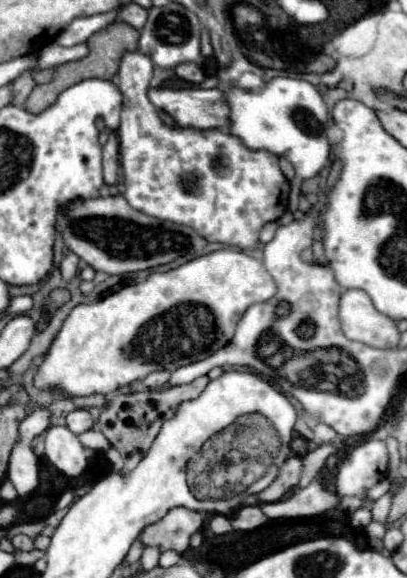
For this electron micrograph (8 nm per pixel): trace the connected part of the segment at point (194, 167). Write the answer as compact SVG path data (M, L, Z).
M130 50L130 52L124 52L122 56L122 62L120 62L120 72L118 72L118 80L120 80L120 90L124 92L124 112L122 112L122 124L118 128L118 138L120 138L120 158L122 158L122 172L124 172L124 186L126 186L126 192L124 192L124 198L128 200L128 204L148 216L156 216L158 220L168 220L168 222L174 222L174 224L184 224L184 226L190 226L194 228L206 242L222 242L222 244L228 244L228 246L238 246L242 250L252 250L260 244L258 240L258 234L262 230L262 226L266 222L274 222L278 220L284 212L286 212L286 202L288 202L288 192L290 192L290 184L286 180L286 176L282 174L280 166L278 166L278 156L272 156L270 152L264 152L264 150L248 150L240 144L240 140L236 140L236 136L228 134L228 132L222 132L222 130L194 130L194 128L170 128L166 126L160 116L158 116L158 110L152 108L152 102L148 100L146 96L146 90L148 90L148 84L150 84L150 78L152 78L152 72L154 72L154 64L150 60L150 56L142 54L140 50Z

